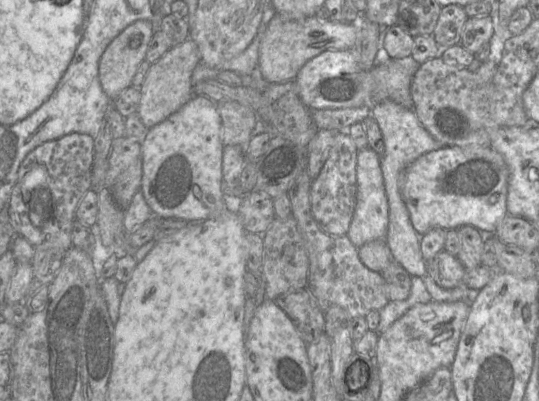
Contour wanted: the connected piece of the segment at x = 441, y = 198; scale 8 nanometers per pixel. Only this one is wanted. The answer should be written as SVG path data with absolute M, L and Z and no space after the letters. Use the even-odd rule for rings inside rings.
M491 146L441 147L418 157L405 170L402 198L413 228L420 235L431 228L470 225L492 235L507 213L508 168Z

